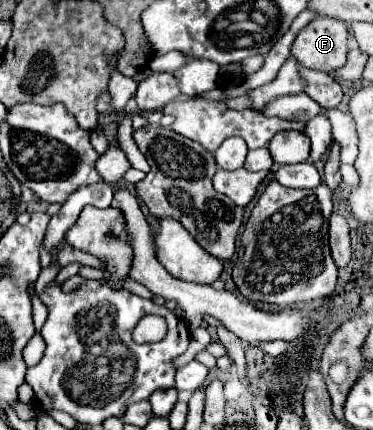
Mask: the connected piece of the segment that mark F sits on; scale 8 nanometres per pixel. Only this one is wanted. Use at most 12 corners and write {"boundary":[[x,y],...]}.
{"boundary":[[313,18],[291,54],[305,68],[345,64],[347,26]]}

